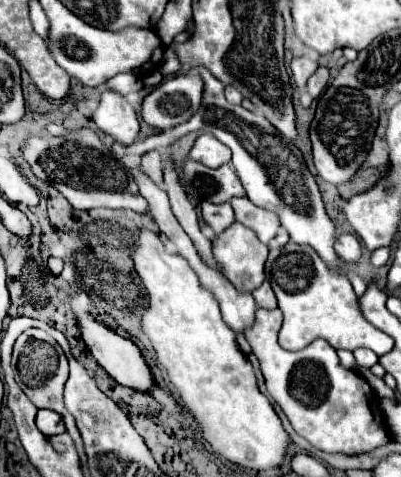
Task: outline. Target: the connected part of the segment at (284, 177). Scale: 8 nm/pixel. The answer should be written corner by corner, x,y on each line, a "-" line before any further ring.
197,67
197,73
203,77
205,81
205,93
203,93
203,105
201,109
183,125
175,127
169,133
163,135
153,135
147,141
143,141
143,153
151,151
151,149
159,149
165,147
169,143
173,143
175,139
191,133
191,131
205,131
215,135
221,143
225,143
231,151
233,151
233,165
235,171
247,191
247,197
263,207
269,209
273,213
277,213
277,217
281,219
281,225
289,231
289,237
293,243
299,245
309,245
313,247
319,257
335,271
339,271
341,275
345,275
357,295
365,293
367,285
365,281
347,267
347,263
343,263
335,249
335,223
329,219
327,211
325,211
325,203
321,199
321,191
317,187
315,177
309,173
303,155
299,153
299,149
295,149
291,143
283,141
283,137
279,137
277,129
259,113
251,113
247,109
243,109
241,105
231,105
227,103
225,95
223,95
223,85
221,81
217,81
207,69

